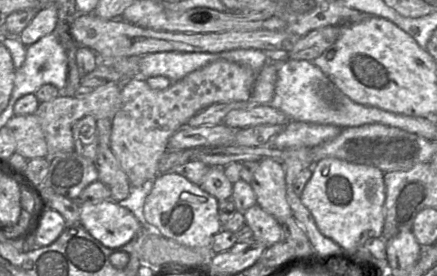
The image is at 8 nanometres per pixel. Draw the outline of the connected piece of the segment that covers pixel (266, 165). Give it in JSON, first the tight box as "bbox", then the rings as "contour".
{"bbox":[250,157,293,223],"contour":[[[269,157],[261,159],[250,185],[257,204],[279,223],[293,216],[287,201],[285,171],[281,162]]]}

